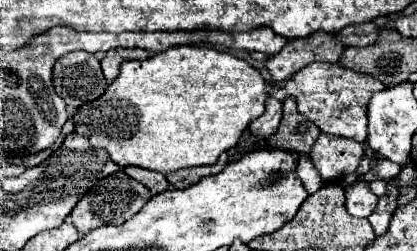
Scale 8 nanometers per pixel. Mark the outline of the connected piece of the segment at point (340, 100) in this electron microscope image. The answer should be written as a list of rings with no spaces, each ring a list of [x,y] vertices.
[[[311,62],[303,70],[299,70],[293,78],[289,78],[285,82],[285,88],[275,88],[275,98],[285,100],[287,96],[293,96],[297,100],[299,112],[307,116],[311,122],[315,122],[325,134],[365,142],[367,140],[367,104],[373,92],[383,88],[385,86],[369,74],[359,74],[359,72],[341,68],[339,64]]]

